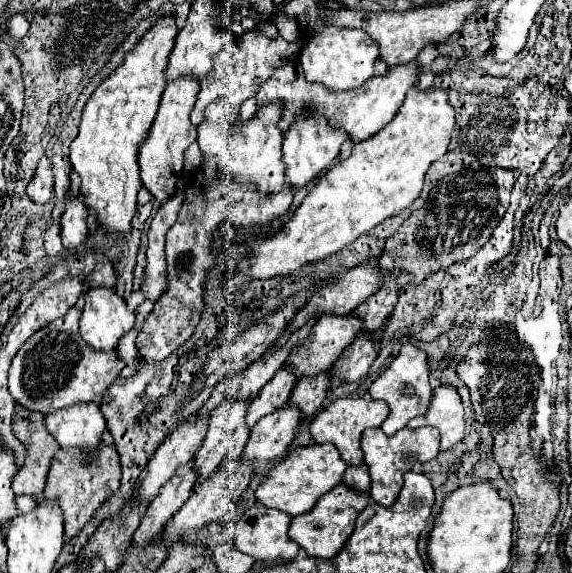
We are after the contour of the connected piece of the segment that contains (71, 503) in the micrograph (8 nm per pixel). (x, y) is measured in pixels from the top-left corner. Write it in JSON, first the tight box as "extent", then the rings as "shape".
{"extent":[43,444,121,542],"shape":[[[103,444],[97,450],[97,458],[91,466],[85,466],[81,454],[77,450],[59,450],[47,478],[47,486],[43,492],[45,500],[55,500],[63,512],[65,520],[65,542],[81,532],[81,528],[95,516],[95,512],[119,490],[121,480],[121,466],[119,454],[113,444]]]}

